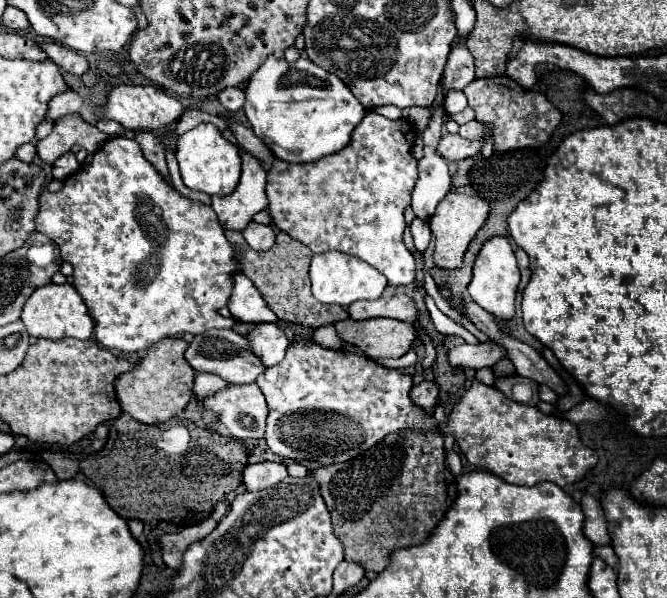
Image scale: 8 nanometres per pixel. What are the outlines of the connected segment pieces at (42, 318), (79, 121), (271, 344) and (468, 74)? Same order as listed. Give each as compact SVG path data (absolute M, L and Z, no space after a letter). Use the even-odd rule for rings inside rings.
M49 283L45 287L35 289L35 293L27 299L27 303L23 307L21 321L27 325L29 335L33 335L37 339L39 337L51 339L51 341L59 341L65 337L89 339L93 335L93 327L95 327L83 297L77 293L77 289L71 283L63 283L63 285Z
M71 113L57 119L53 131L37 143L37 155L41 157L41 161L53 163L57 157L75 147L83 147L89 153L95 153L105 141L105 133L89 125L79 113Z
M257 323L245 337L255 357L259 357L267 368L280 363L289 347L289 339L277 323Z
M455 43L445 71L443 71L443 81L441 87L443 89L463 89L465 85L469 85L475 79L475 65L473 65L473 57L467 51L465 43Z

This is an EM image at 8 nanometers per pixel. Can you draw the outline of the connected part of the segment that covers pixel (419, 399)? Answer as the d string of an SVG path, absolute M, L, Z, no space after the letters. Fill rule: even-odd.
M423 381L419 385L415 385L409 393L411 401L421 407L427 415L433 415L435 411L435 405L437 405L437 393L439 393L439 387L435 381Z

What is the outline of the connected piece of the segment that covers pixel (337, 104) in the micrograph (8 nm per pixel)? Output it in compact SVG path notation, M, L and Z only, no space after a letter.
M269 57L253 75L245 87L247 101L245 101L245 115L251 123L251 129L267 147L275 153L277 159L285 159L291 163L309 163L317 161L325 155L331 155L343 149L351 141L351 133L355 125L363 119L365 109L349 91L349 87L333 73L317 67L313 61L301 57L297 63L287 63L285 59Z

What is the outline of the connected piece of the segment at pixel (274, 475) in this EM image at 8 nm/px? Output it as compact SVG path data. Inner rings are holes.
M263 461L263 463L247 465L247 469L243 473L243 483L245 483L247 491L261 491L261 489L267 489L267 487L283 481L285 477L287 477L285 463Z

